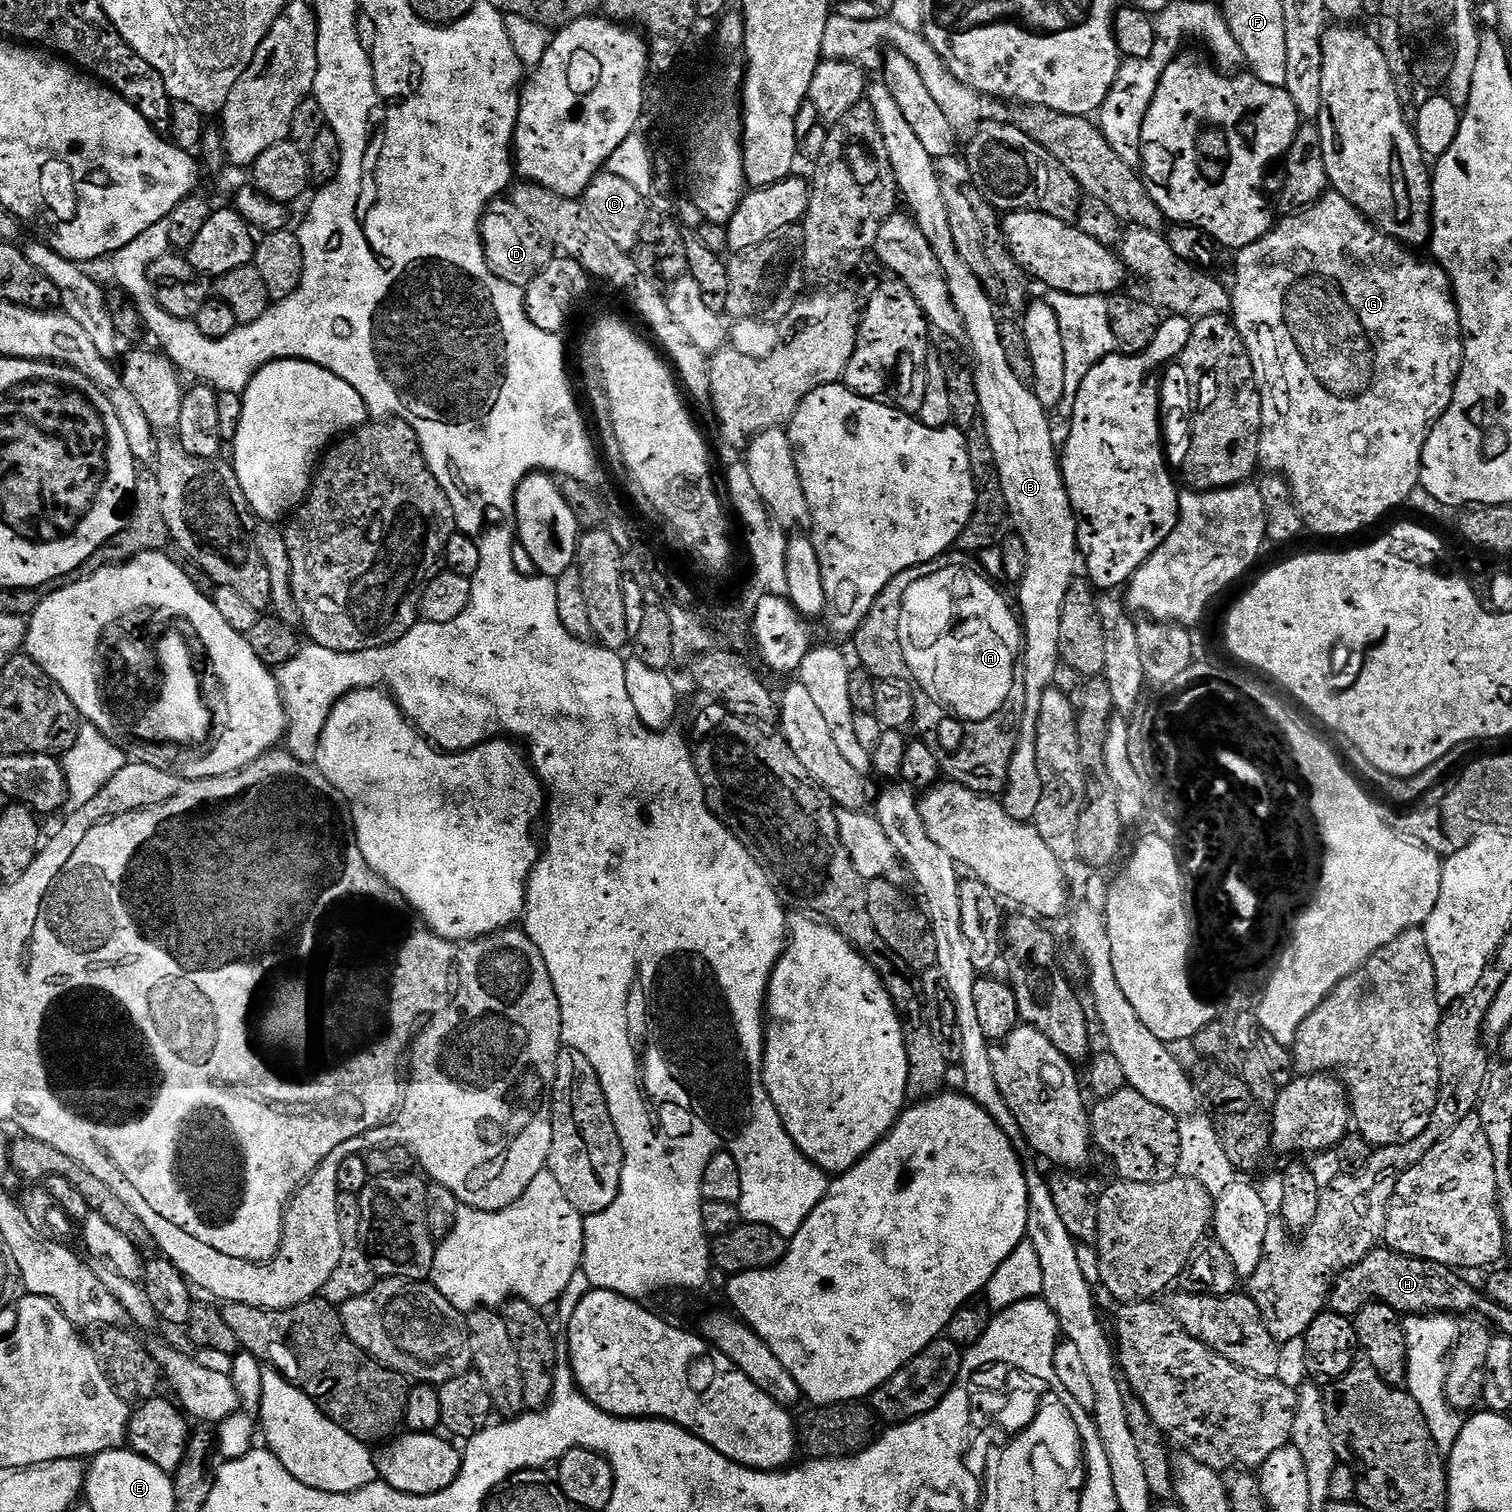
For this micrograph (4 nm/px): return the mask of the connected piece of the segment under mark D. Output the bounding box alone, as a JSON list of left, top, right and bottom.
[480,198,554,285]

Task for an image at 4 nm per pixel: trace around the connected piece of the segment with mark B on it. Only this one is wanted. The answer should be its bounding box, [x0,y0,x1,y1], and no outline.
[866,82,1078,822]

